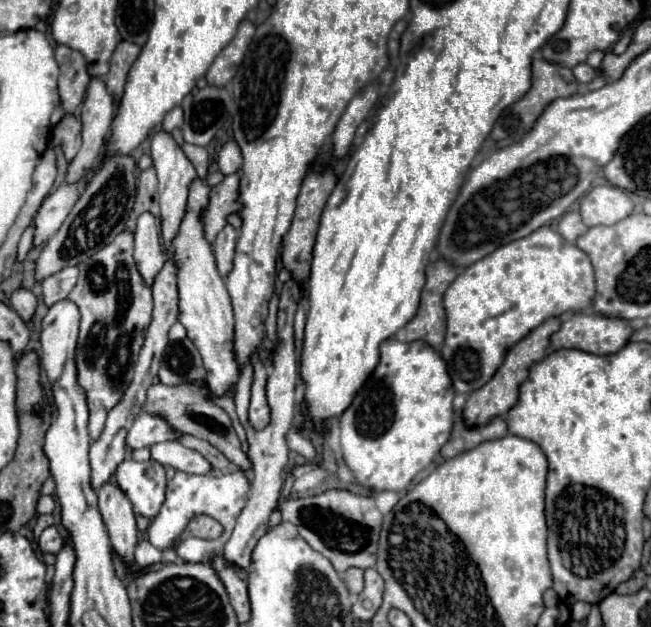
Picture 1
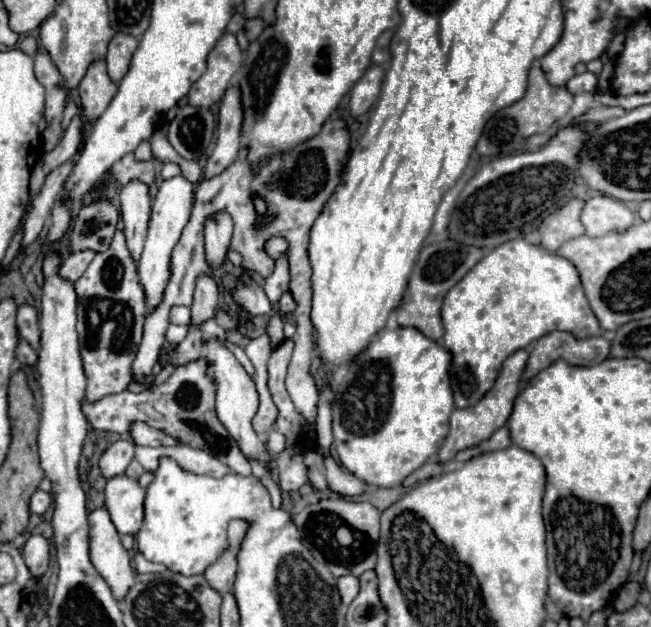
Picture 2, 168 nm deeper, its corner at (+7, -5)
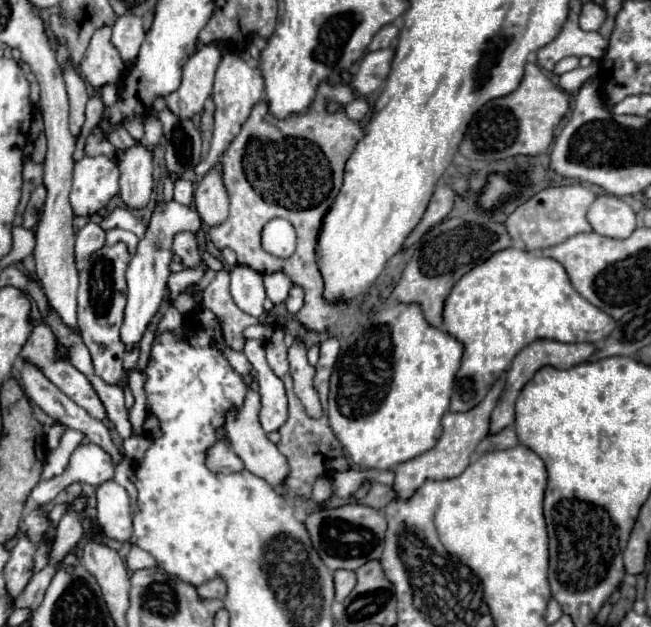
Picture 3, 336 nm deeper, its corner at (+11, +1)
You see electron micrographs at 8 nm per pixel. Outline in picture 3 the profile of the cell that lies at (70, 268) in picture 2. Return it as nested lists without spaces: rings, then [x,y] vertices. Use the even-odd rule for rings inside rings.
[[[88,223],[76,233],[76,261],[84,261],[104,245],[104,231],[96,223]]]

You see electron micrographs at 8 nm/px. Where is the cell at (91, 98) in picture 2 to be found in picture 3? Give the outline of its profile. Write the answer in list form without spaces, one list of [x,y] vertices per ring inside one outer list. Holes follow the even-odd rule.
[[[102,27],[94,33],[86,55],[80,63],[80,71],[86,79],[86,83],[100,93],[104,85],[118,85],[122,73],[124,73],[124,63],[110,43],[110,33],[112,27]]]

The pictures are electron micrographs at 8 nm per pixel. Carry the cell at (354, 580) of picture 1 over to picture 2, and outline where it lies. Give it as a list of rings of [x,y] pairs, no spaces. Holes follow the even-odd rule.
[[[344,575],[344,577],[338,579],[338,591],[342,595],[342,603],[350,605],[354,601],[354,597],[358,595],[358,591],[360,591],[360,583],[354,575]]]

